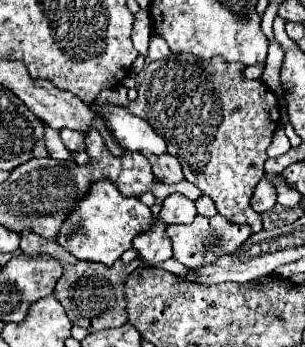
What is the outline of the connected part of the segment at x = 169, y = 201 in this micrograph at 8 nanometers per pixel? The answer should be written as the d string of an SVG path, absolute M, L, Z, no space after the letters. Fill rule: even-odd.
M171 194L169 198L165 198L159 212L159 218L165 224L191 224L195 216L197 210L193 200L185 198L183 194Z

